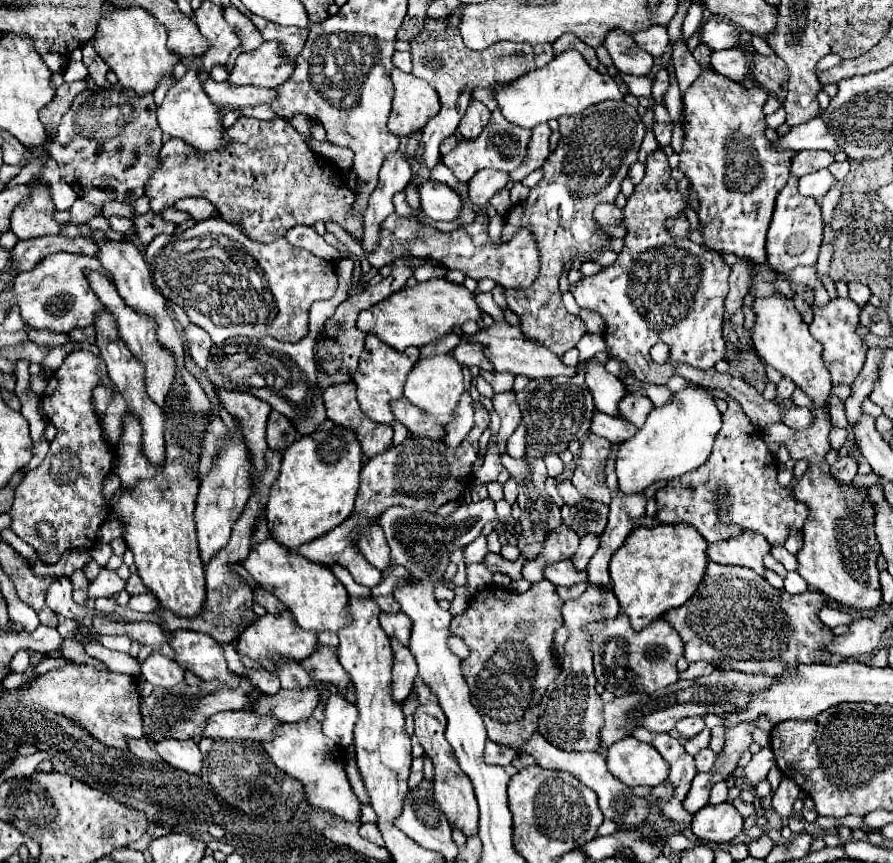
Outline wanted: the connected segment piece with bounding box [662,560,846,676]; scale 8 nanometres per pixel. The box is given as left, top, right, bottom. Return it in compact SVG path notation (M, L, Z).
M710 560L694 596L662 618L682 636L688 662L704 660L722 670L778 676L786 666L798 662L840 664L846 660L826 652L826 644L834 640L834 634L820 622L818 612L828 602L822 592L788 594L770 586L764 576L756 576L750 568L714 564Z

